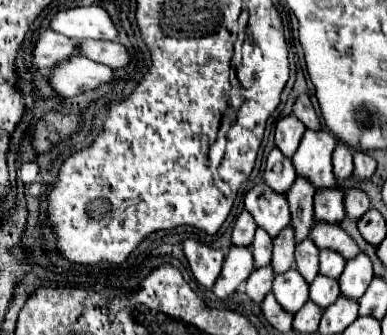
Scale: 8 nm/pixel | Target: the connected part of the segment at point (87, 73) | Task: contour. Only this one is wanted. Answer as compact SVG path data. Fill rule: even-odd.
M71 56L63 62L59 62L47 76L49 88L57 96L77 96L83 90L93 90L99 84L109 82L113 76L113 70L107 66L101 66L97 62L89 62L81 56Z

